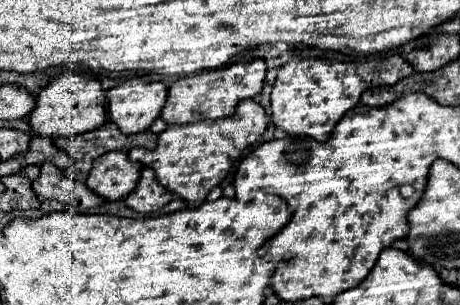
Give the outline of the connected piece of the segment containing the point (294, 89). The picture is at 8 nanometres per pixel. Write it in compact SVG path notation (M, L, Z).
M400 55L356 63L294 57L278 69L278 77L272 87L272 121L288 135L308 135L316 141L326 141L342 115L360 103L360 95L366 89L396 85L412 71L410 63Z

